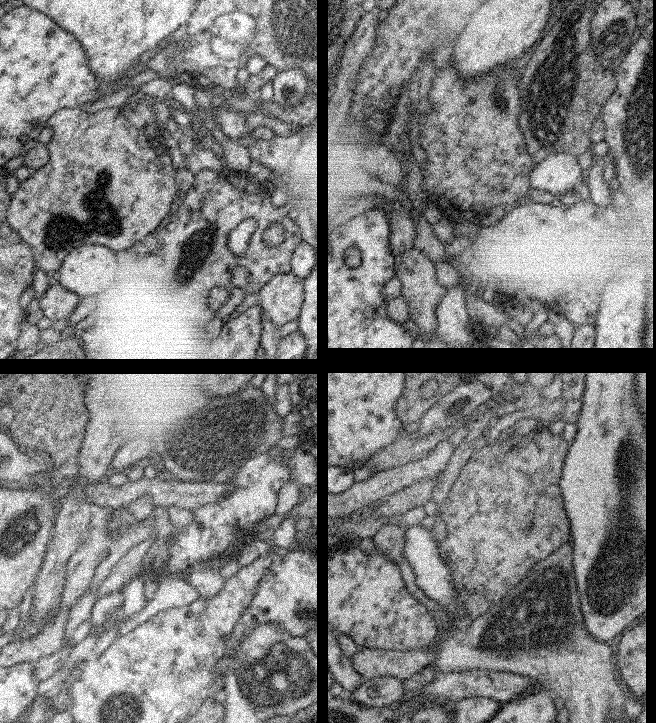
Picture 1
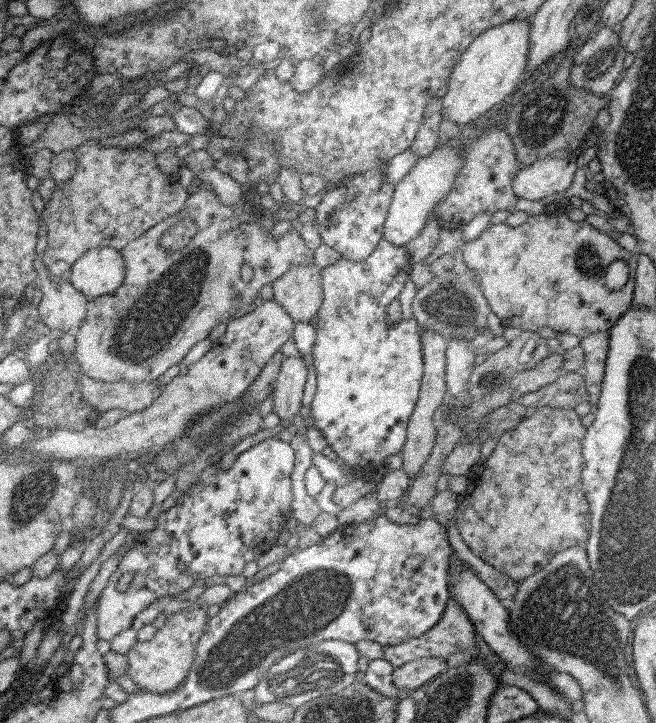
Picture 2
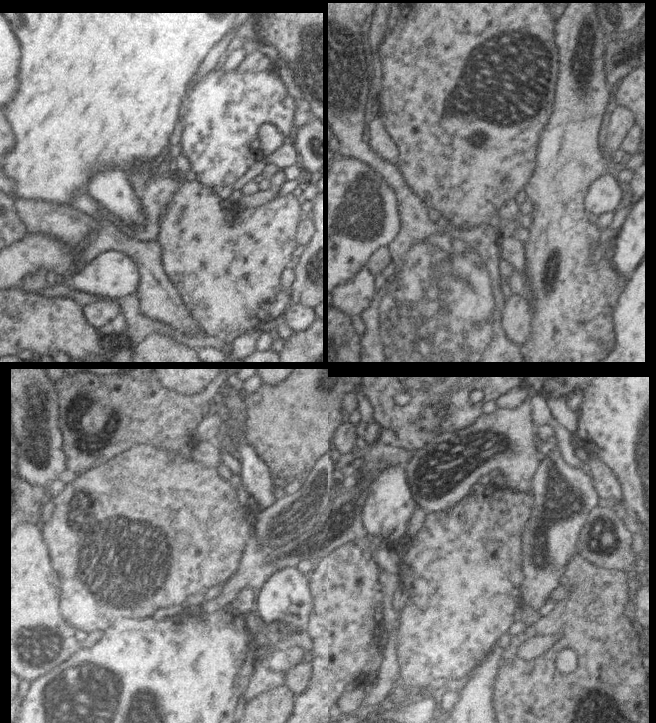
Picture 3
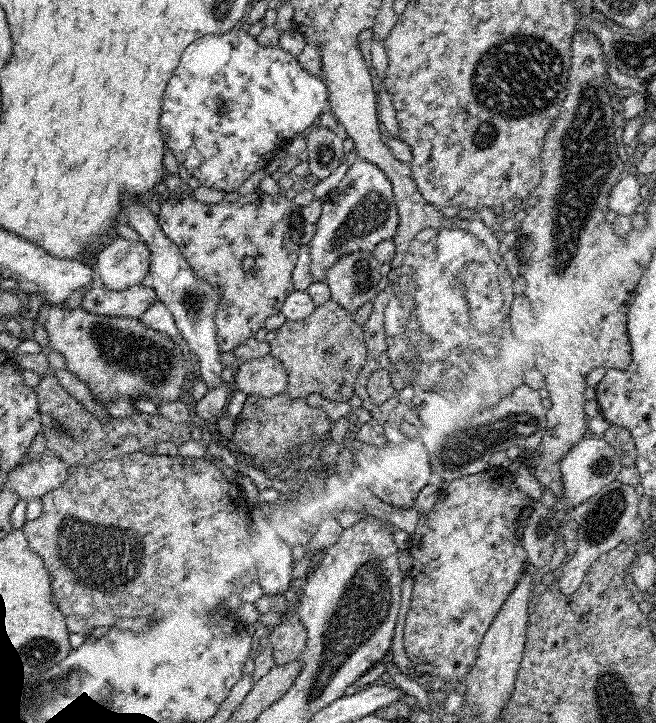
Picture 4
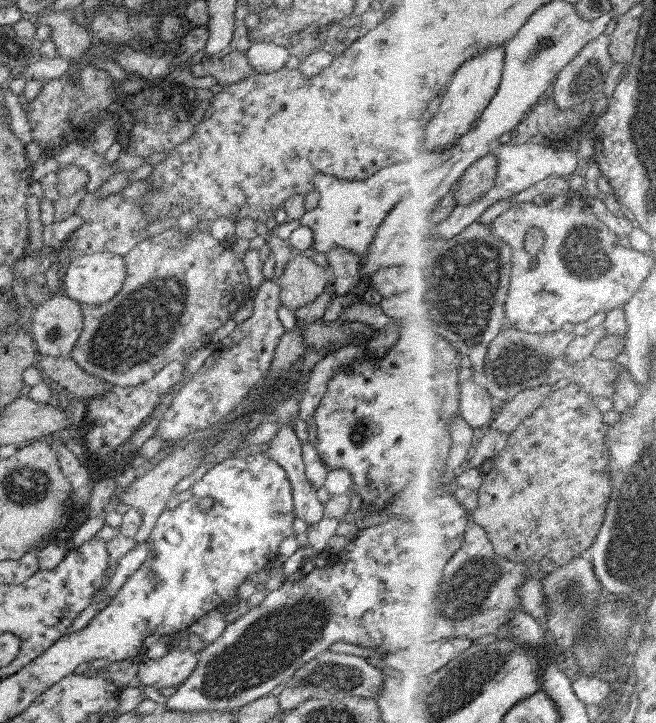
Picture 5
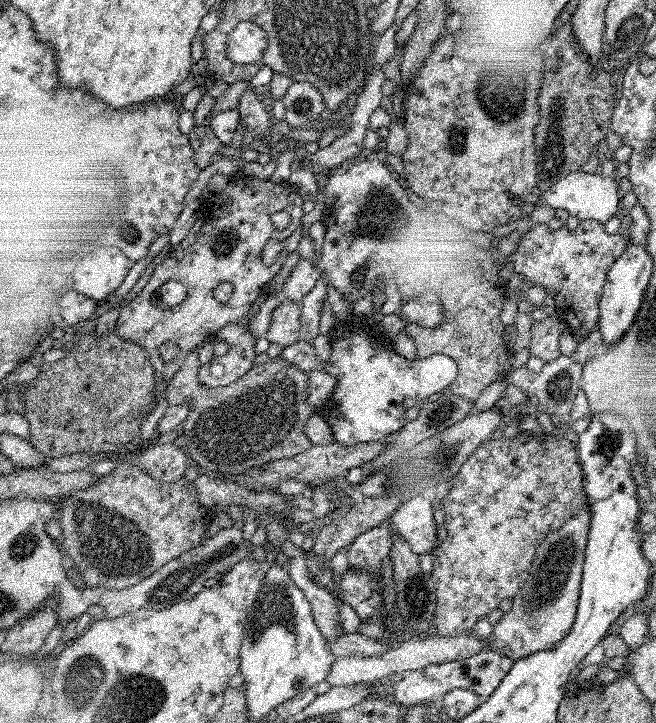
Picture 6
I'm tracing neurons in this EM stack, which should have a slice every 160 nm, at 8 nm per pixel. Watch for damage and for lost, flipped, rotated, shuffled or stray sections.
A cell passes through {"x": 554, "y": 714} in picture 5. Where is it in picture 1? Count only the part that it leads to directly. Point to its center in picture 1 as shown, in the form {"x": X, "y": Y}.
{"x": 466, "y": 715}

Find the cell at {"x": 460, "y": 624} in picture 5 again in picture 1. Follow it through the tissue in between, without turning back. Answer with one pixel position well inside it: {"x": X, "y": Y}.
{"x": 369, "y": 664}

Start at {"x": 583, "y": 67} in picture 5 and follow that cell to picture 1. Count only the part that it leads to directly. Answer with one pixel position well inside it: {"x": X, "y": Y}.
{"x": 611, "y": 28}

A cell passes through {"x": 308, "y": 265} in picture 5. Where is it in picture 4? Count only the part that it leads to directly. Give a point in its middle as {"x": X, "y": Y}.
{"x": 264, "y": 377}

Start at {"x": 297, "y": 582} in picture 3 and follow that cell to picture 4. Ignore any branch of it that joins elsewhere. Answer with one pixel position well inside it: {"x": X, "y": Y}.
{"x": 274, "y": 557}

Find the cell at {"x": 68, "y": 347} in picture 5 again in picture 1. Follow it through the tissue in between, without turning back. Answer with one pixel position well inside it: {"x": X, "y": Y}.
{"x": 57, "y": 305}

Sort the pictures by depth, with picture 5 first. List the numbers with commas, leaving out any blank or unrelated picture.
5, 2, 1, 6, 3, 4

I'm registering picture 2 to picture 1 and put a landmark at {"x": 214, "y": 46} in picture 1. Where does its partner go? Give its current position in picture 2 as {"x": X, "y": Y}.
{"x": 226, "y": 49}

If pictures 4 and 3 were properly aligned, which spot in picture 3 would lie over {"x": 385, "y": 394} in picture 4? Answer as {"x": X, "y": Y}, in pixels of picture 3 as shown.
{"x": 383, "y": 403}

